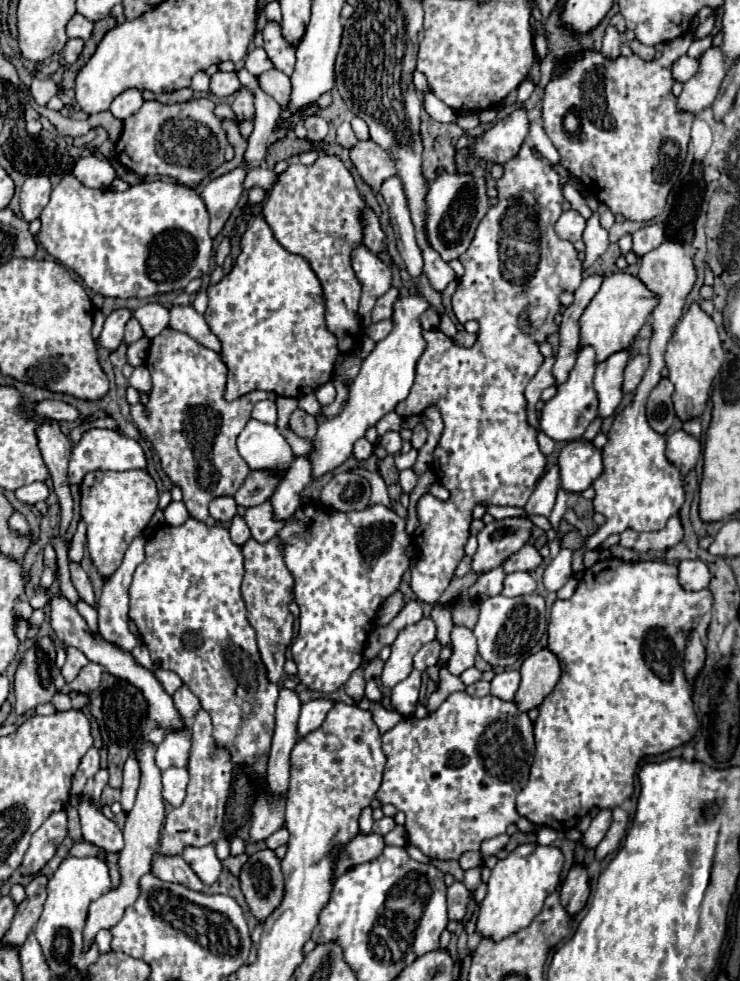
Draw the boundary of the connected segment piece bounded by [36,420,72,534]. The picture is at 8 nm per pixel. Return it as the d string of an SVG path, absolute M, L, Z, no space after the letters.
M40 420L36 428L38 436L38 448L46 460L46 466L50 470L52 482L54 482L54 492L58 494L60 506L62 506L62 526L60 532L64 534L70 520L72 520L72 496L70 496L70 486L66 478L66 468L70 460L70 442L62 434L58 422L54 420Z

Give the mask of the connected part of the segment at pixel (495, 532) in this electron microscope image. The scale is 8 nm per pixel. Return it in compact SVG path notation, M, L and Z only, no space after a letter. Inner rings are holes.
M504 518L486 524L478 534L478 550L472 556L472 572L488 572L500 566L512 552L520 550L530 538L532 522L524 518Z

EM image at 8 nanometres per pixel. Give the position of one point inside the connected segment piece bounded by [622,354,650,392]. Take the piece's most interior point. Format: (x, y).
(637, 366)

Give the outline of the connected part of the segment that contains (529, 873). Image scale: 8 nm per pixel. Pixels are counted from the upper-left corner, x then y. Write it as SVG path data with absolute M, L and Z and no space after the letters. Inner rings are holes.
M522 844L514 852L510 852L504 860L498 860L488 880L488 894L478 908L476 932L482 938L500 942L528 928L532 920L540 914L546 896L556 892L560 884L562 864L564 856L556 846L538 846L538 844Z

